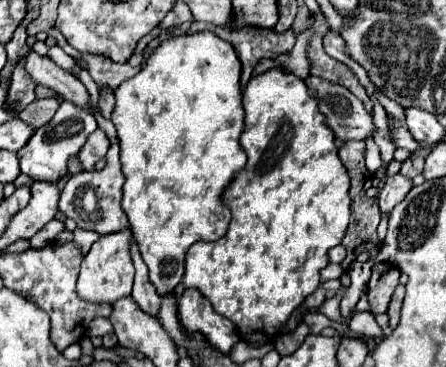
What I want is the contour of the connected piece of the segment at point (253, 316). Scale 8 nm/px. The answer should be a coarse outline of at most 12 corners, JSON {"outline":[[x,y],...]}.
{"outline":[[293,72],[243,90],[247,166],[197,288],[243,340],[313,294],[353,200]]}

